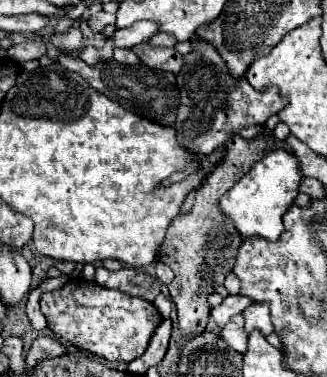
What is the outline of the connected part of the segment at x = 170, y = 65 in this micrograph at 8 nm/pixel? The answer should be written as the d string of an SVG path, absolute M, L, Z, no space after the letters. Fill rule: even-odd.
M148 43L136 45L132 47L132 51L138 55L138 59L152 67L152 69L160 69L160 71L170 71L170 73L178 73L182 67L182 55L176 53L174 49L166 49L166 47L152 47Z

